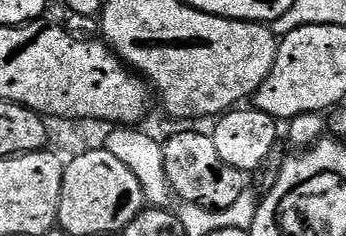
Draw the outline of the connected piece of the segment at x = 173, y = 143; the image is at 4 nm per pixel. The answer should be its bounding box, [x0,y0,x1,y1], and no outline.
[161,132,247,209]

